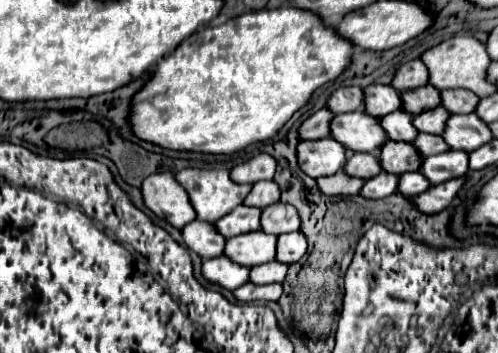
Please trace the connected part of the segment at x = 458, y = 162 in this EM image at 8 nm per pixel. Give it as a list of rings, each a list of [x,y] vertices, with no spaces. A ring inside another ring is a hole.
[[[448,150],[436,156],[428,156],[422,164],[422,170],[432,184],[442,184],[456,176],[464,176],[468,172],[468,152]]]

